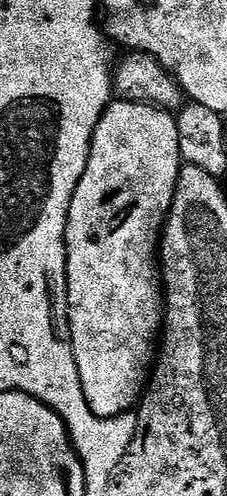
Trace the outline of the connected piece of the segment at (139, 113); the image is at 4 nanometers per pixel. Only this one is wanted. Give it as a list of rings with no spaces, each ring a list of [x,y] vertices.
[[[120,98],[114,99],[105,109],[105,113],[101,115],[99,124],[93,131],[87,170],[83,170],[83,178],[79,178],[79,186],[75,186],[75,194],[71,198],[71,210],[65,231],[67,286],[69,287],[69,337],[73,339],[75,366],[79,366],[79,378],[83,382],[83,394],[87,398],[87,406],[91,406],[96,416],[122,416],[125,412],[133,412],[138,407],[147,387],[147,381],[155,363],[155,349],[158,347],[159,337],[163,332],[163,277],[159,267],[159,245],[169,208],[173,205],[177,179],[182,167],[179,130],[174,113],[166,112],[164,108],[156,108],[153,104]]]

